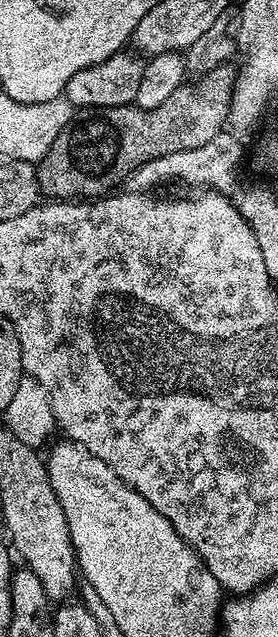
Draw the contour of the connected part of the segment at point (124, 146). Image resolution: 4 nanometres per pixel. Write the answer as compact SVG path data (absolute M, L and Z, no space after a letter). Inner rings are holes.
M228 63L177 87L177 91L173 91L173 95L169 95L169 99L165 99L161 107L140 109L138 105L132 103L121 107L82 110L57 135L48 153L39 160L35 174L39 180L40 194L59 203L71 203L76 199L98 199L110 194L122 177L130 178L131 173L142 164L177 151L188 151L193 147L204 146L213 136L224 132L226 125L223 124L228 124L236 76L236 66Z

